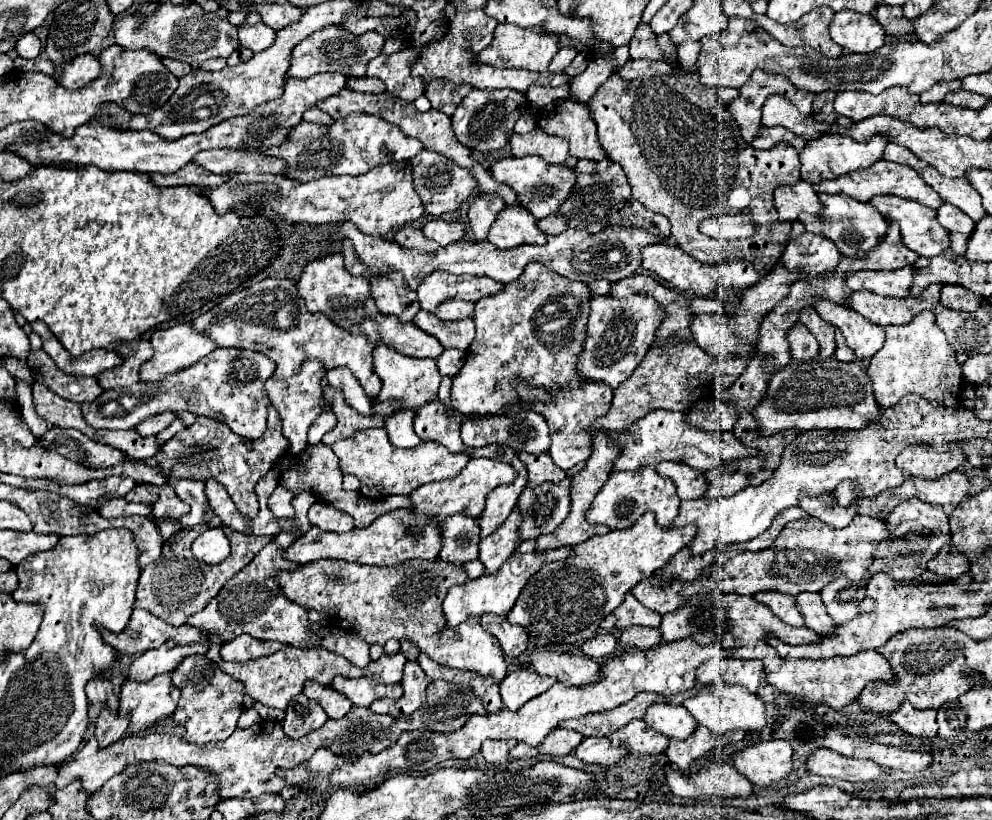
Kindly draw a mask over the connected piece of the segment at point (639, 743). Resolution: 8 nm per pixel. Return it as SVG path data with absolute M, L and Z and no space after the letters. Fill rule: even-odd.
M632 721L624 729L608 735L612 745L624 745L628 755L660 755L668 747L668 739L648 727L644 721Z

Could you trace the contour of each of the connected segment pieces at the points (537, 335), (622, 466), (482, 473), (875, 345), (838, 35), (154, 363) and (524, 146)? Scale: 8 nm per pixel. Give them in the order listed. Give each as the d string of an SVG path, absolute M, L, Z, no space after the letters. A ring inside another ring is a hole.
M528 263L524 273L514 279L512 283L506 285L500 293L492 297L484 297L476 301L476 311L474 311L474 323L476 323L476 339L468 347L466 353L466 363L460 369L460 373L454 377L452 383L452 407L464 415L480 413L480 415L502 415L502 413L516 413L522 407L524 409L536 409L542 413L548 421L550 427L550 457L560 469L570 469L580 461L586 461L592 453L592 439L586 435L586 427L590 427L598 417L606 415L610 411L612 403L612 389L608 385L592 383L584 385L576 373L574 373L574 363L576 357L582 349L584 337L586 337L586 321L588 321L588 311L590 311L590 289L588 285L580 281L568 281L566 277L548 271L540 263ZM518 377L526 379L530 385L536 387L546 387L554 391L554 403L532 403L532 405L522 405L516 401L514 387L510 381L518 381Z
M656 409L634 421L630 429L624 431L608 431L608 439L620 449L618 459L612 465L612 473L618 471L638 471L640 467L656 467L660 461L676 461L690 465L698 471L710 471L718 465L734 465L740 459L748 459L758 455L758 449L746 447L742 441L734 437L732 431L704 431L688 423L686 413L682 411L666 411Z
M472 457L456 479L414 489L414 493L410 493L412 509L394 509L394 511L382 513L368 527L352 529L344 535L336 535L336 533L328 533L312 527L304 537L294 541L284 551L284 557L300 565L312 563L318 559L344 559L344 561L356 561L366 565L386 565L386 567L392 567L396 563L404 563L410 559L436 559L442 549L444 519L456 513L478 519L484 511L486 495L494 487L512 483L514 479L516 479L516 469L512 469L512 465L496 459Z
M826 299L814 301L814 309L818 311L818 315L824 321L840 327L840 331L846 337L848 347L860 359L870 359L878 349L882 349L882 345L884 345L884 327L872 325L868 319L860 317L850 307L834 305L832 301L826 301Z
M850 9L834 13L830 37L850 53L870 53L884 45L880 23L872 15L862 15Z
M190 322L179 323L174 327L166 327L166 329L156 329L152 333L150 341L154 347L154 355L152 355L152 359L148 359L140 367L140 381L144 381L144 383L164 381L170 373L178 373L182 369L188 369L190 365L194 365L196 361L200 361L202 357L206 357L208 353L212 353L216 349L216 345L210 341L210 337L200 335L190 329Z
M540 127L532 129L530 133L514 133L510 137L510 149L514 157L524 155L538 155L546 163L564 163L568 157L568 141L564 137L548 135Z

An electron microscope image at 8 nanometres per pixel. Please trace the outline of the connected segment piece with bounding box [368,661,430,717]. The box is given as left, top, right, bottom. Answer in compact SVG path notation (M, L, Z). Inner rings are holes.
M414 661L406 663L404 677L400 681L404 695L396 701L392 699L376 699L368 709L378 715L392 715L392 717L406 717L412 715L416 709L420 709L426 703L426 687L428 677L422 673L420 665Z

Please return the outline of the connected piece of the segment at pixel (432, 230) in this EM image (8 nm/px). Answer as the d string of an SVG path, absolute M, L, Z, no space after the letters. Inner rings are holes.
M434 219L434 221L428 221L422 229L424 237L436 241L438 245L450 245L450 243L456 243L462 239L464 235L464 225L458 223L458 221L442 221L442 219Z

